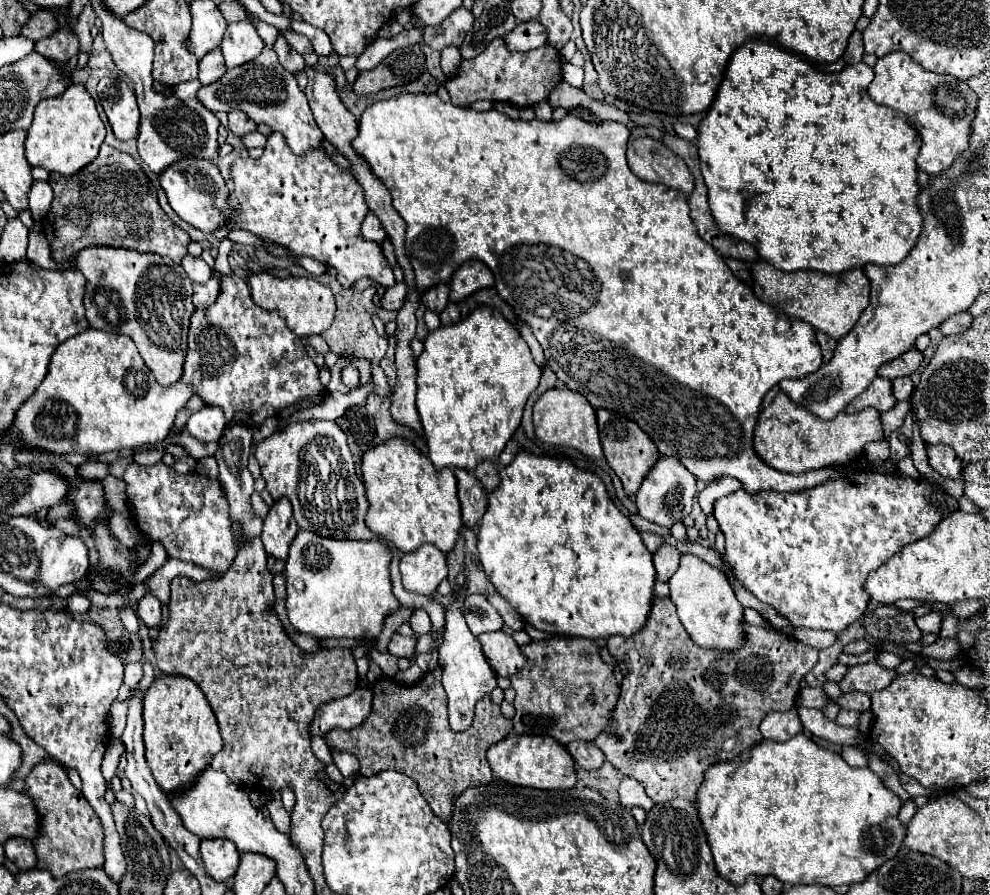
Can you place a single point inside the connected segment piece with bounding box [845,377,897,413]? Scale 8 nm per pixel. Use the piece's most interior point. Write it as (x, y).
(879, 394)

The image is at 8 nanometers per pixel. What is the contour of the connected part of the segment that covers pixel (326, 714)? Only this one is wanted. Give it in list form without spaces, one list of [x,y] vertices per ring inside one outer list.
[[[359,687],[347,697],[329,701],[319,707],[317,717],[313,719],[311,735],[321,735],[329,729],[355,729],[371,713],[373,693],[369,687]]]

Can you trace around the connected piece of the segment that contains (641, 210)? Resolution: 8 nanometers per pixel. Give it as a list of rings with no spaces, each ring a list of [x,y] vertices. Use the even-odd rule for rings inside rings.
[[[401,93],[401,95],[397,95],[397,97],[391,97],[391,99],[385,99],[385,101],[377,101],[377,103],[373,103],[371,107],[367,107],[367,109],[363,111],[361,119],[359,119],[357,131],[359,131],[359,133],[357,133],[357,137],[353,139],[353,149],[355,149],[355,153],[369,165],[369,169],[373,171],[373,175],[389,189],[389,193],[391,193],[391,197],[393,197],[393,207],[397,209],[397,213],[399,213],[399,215],[403,217],[403,221],[407,223],[407,241],[405,241],[407,257],[409,257],[409,261],[411,261],[411,265],[413,265],[413,269],[415,269],[415,281],[417,281],[417,287],[419,287],[421,291],[429,289],[429,285],[437,285],[437,283],[441,283],[441,281],[449,281],[451,271],[457,269],[457,265],[461,265],[461,263],[467,261],[469,257],[477,257],[477,259],[485,261],[485,265],[489,265],[489,269],[493,269],[495,279],[497,279],[501,285],[503,285],[503,281],[505,281],[505,297],[503,297],[503,299],[513,307],[513,311],[515,311],[515,315],[517,315],[519,319],[527,321],[527,323],[533,327],[533,333],[535,333],[537,341],[539,341],[541,347],[543,347],[545,361],[547,361],[547,365],[557,373],[557,379],[559,379],[561,383],[565,383],[569,389],[583,393],[595,409],[601,409],[601,407],[603,407],[603,409],[609,409],[609,411],[617,411],[617,413],[629,417],[631,421],[635,421],[643,431],[647,431],[647,435],[653,439],[653,443],[657,445],[657,449],[659,449],[661,455],[679,459],[679,461],[689,469],[689,473],[693,473],[693,475],[695,475],[699,481],[703,481],[703,483],[711,483],[715,477],[731,475],[731,477],[739,479],[741,485],[743,485],[743,489],[749,491],[749,493],[763,491],[763,489],[771,489],[771,491],[801,491],[801,489],[809,489],[809,487],[815,487],[815,485],[819,485],[819,483],[823,483],[823,481],[829,481],[829,479],[837,479],[837,477],[839,477],[837,471],[827,469],[827,467],[825,467],[825,469],[817,469],[817,471],[805,471],[805,473],[801,473],[801,475],[781,473],[781,471],[777,471],[777,469],[765,465],[765,461],[761,461],[761,457],[755,453],[755,449],[753,449],[753,429],[755,429],[755,425],[757,425],[759,411],[761,411],[761,401],[763,401],[765,393],[767,393],[773,385],[777,385],[779,381],[783,381],[783,379],[801,379],[801,377],[805,377],[805,375],[817,371],[817,369],[821,367],[821,363],[823,363],[823,361],[821,361],[821,347],[819,347],[817,339],[815,339],[815,329],[813,329],[809,323],[805,323],[805,321],[791,319],[791,329],[789,329],[787,333],[777,333],[777,331],[775,331],[775,323],[777,323],[779,319],[783,319],[781,313],[779,313],[775,307],[771,307],[771,305],[759,301],[759,299],[753,295],[751,287],[747,287],[743,281],[739,281],[739,279],[731,273],[731,269],[725,265],[723,257],[717,255],[717,251],[697,235],[695,225],[691,223],[691,217],[689,217],[689,205],[687,205],[685,195],[681,195],[681,191],[669,189],[669,187],[665,187],[665,185],[645,183],[645,181],[637,179],[637,177],[627,169],[627,159],[625,159],[625,149],[627,149],[627,139],[629,139],[629,129],[627,129],[627,125],[617,123],[617,121],[591,123],[591,121],[585,121],[585,119],[581,119],[581,117],[577,117],[577,115],[571,115],[571,113],[569,113],[563,121],[543,123],[543,121],[533,119],[533,121],[525,123],[525,121],[521,121],[521,119],[519,119],[519,121],[511,121],[507,115],[501,115],[501,113],[495,111],[495,109],[493,109],[493,111],[483,111],[483,113],[481,113],[481,111],[475,111],[475,109],[471,109],[471,107],[455,107],[453,103],[441,101],[437,93]]]

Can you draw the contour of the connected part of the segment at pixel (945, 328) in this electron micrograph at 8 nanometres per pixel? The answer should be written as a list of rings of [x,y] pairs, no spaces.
[[[965,311],[965,313],[957,313],[957,315],[949,317],[939,329],[941,329],[943,335],[953,335],[953,333],[961,333],[961,331],[969,329],[971,321],[973,321],[973,317]]]

